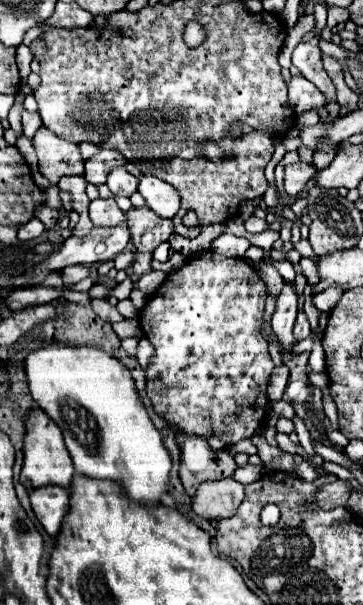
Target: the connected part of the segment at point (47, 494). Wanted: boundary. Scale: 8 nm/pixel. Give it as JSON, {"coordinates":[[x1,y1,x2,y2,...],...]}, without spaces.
{"coordinates":[[47,486,47,488,37,488,35,492,29,492,29,498,37,520,41,516,41,526,47,530,47,534,57,536,61,530,63,518,69,512,71,492,65,488]]}

